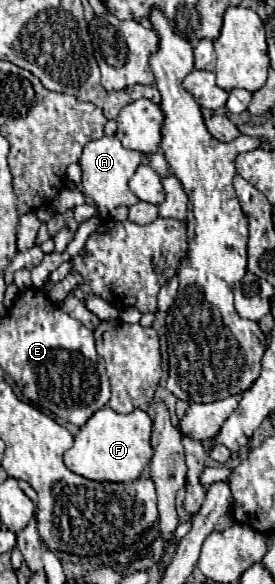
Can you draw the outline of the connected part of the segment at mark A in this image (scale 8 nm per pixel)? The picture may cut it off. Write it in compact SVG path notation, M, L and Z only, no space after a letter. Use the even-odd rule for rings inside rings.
M101 137L101 139L95 139L91 143L87 143L83 147L83 155L79 159L81 163L81 169L83 169L83 189L85 189L85 195L91 197L97 207L101 211L111 211L115 209L117 205L135 205L139 199L131 193L129 189L129 179L133 177L133 173L137 171L139 163L141 163L141 155L137 151L129 151L121 145L121 141L117 137Z

